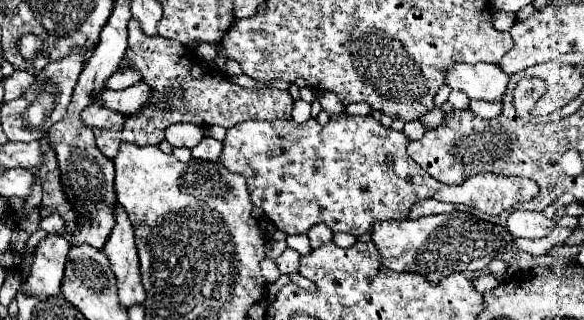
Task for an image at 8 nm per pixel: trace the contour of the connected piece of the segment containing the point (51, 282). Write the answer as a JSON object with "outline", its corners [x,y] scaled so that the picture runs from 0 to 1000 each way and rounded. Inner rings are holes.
{"outline":[[[82,734],[75,753],[68,753],[58,784],[55,853],[38,903],[62,928],[99,922],[110,872],[116,778],[120,759],[106,734]]]}

